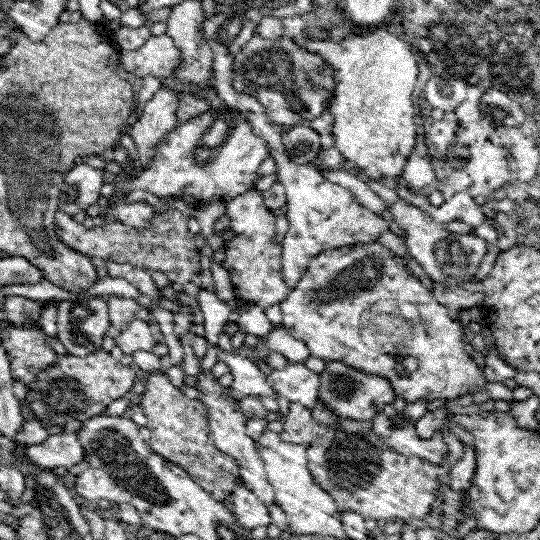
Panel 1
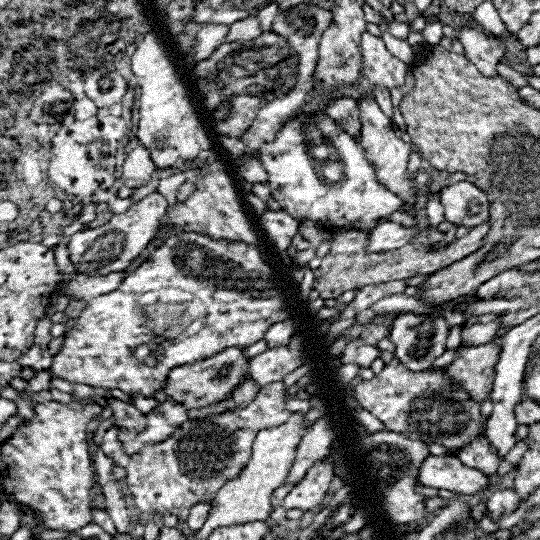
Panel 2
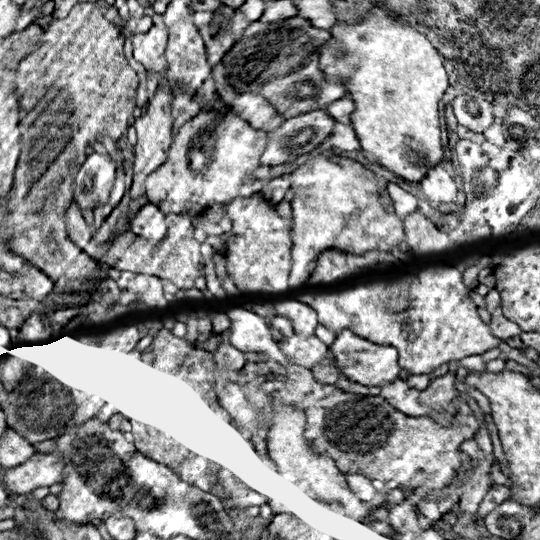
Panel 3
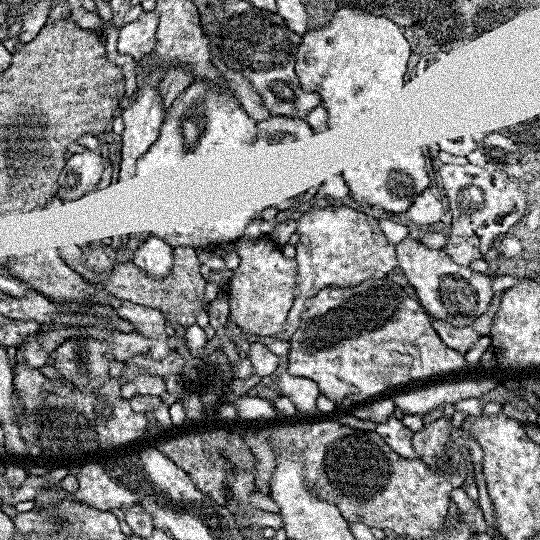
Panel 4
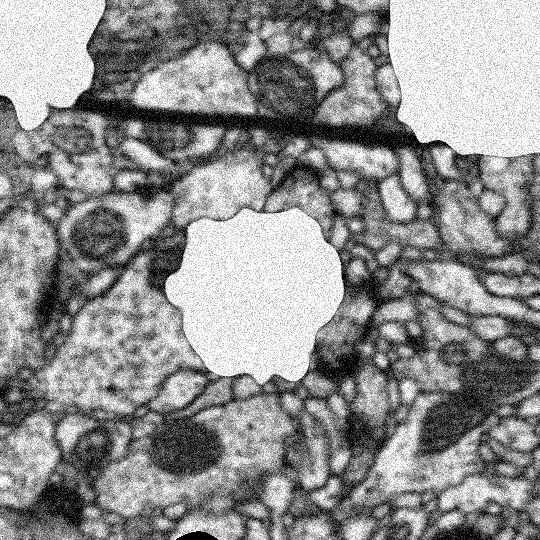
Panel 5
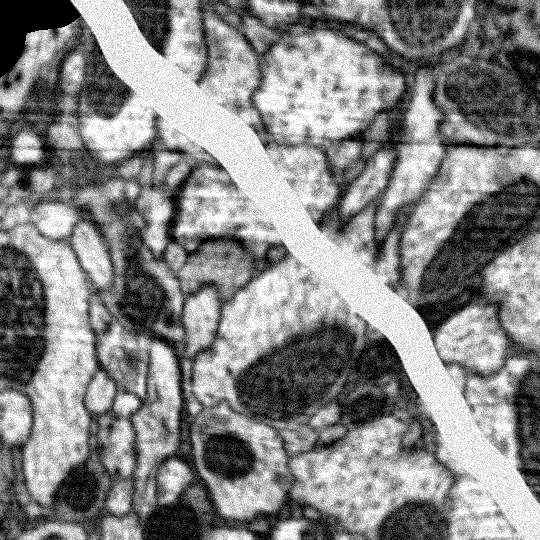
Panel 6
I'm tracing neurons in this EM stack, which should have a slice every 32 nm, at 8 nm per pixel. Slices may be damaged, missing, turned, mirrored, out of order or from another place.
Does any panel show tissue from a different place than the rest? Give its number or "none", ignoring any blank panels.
6

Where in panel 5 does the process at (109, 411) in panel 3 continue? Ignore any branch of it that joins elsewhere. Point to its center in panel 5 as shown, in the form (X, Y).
(410, 389)

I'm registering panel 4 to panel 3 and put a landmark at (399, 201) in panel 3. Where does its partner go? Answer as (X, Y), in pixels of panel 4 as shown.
(391, 233)

